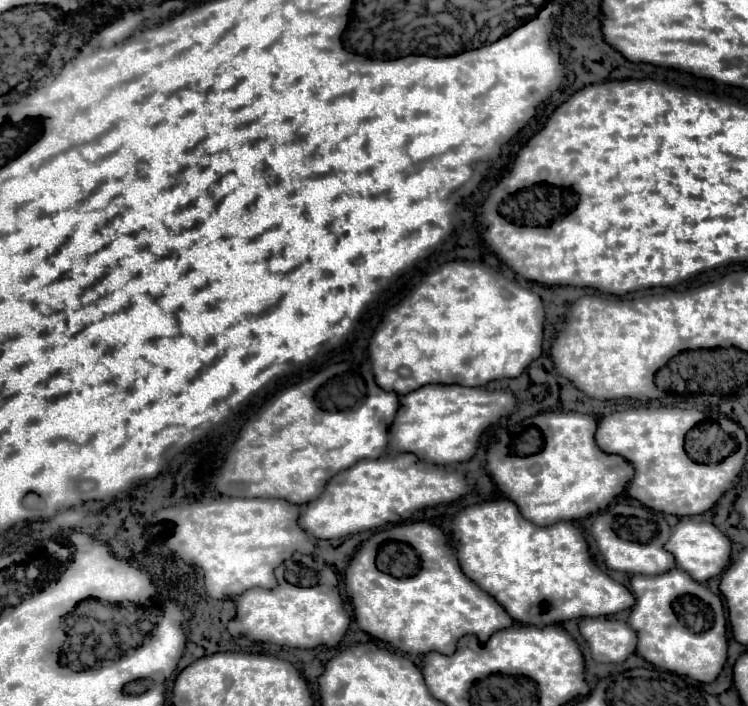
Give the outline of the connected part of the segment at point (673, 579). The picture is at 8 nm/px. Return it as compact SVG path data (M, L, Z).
M671 568L669 572L659 576L635 574L631 578L631 594L635 596L635 604L627 622L637 632L637 654L657 668L689 676L697 682L713 682L723 670L723 664L727 662L727 620L723 614L721 598L713 594L705 584L695 582L689 574L681 572L679 568Z

